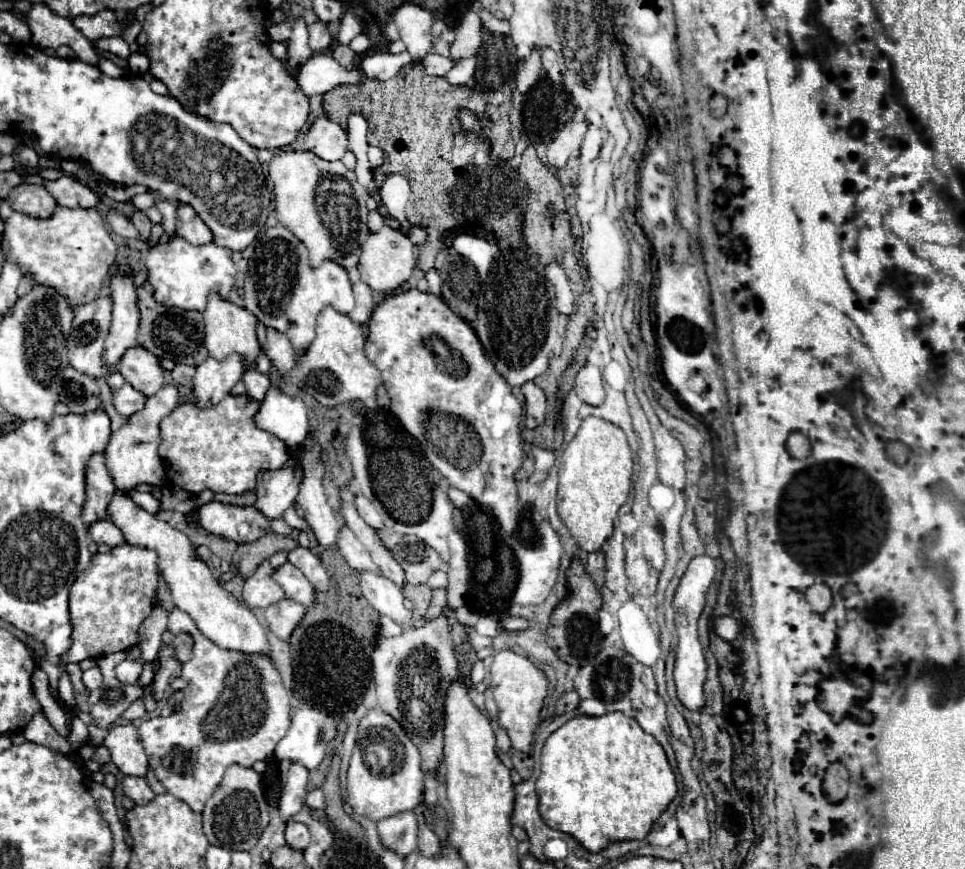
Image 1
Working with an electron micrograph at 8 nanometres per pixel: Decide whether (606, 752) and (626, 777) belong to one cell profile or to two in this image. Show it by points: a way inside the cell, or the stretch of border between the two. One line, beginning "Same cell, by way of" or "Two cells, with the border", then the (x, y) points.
Same cell, by way of (604, 772)

